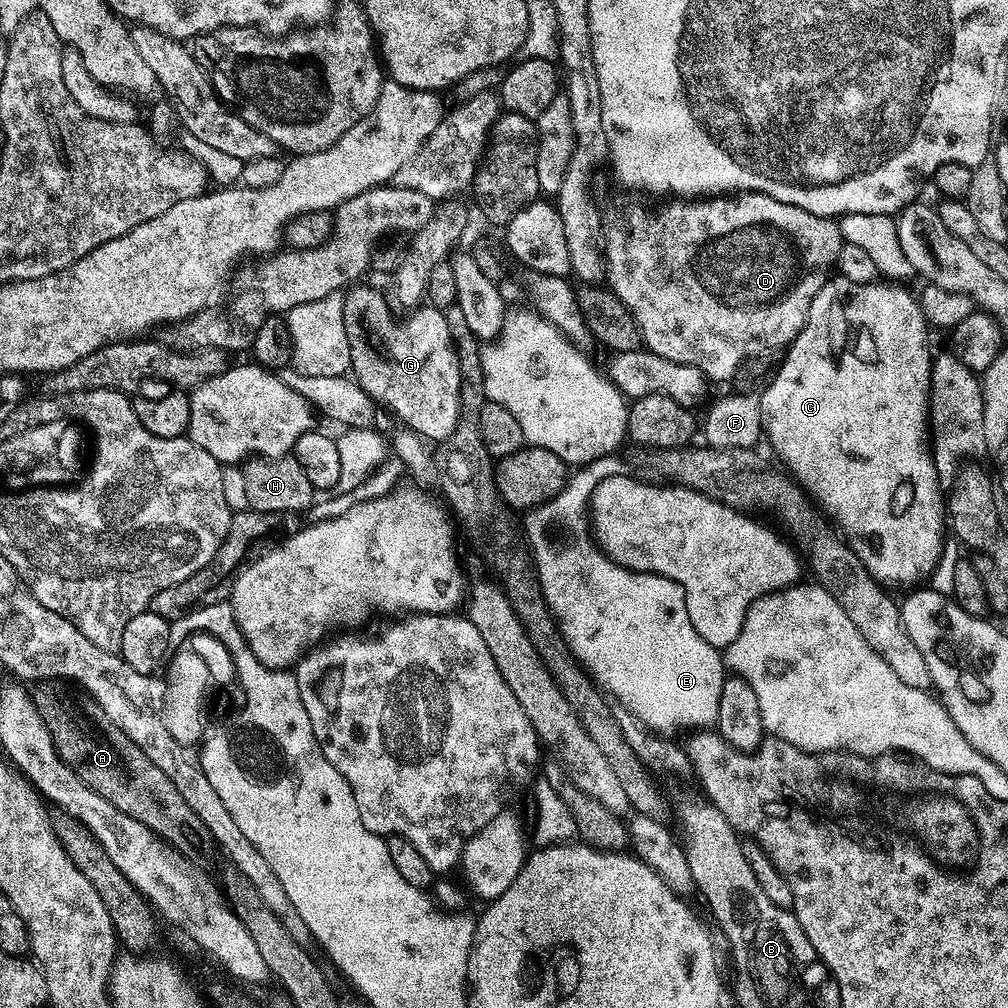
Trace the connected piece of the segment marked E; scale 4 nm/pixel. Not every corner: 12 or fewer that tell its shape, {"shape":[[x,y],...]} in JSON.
{"shape":[[616,454],[523,517],[576,661],[659,734],[711,729],[726,665],[683,586],[568,536]]}

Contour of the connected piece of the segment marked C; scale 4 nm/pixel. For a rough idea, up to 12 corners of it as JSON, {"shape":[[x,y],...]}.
{"shape":[[833,275],[759,393],[889,589],[946,539],[919,299]]}

